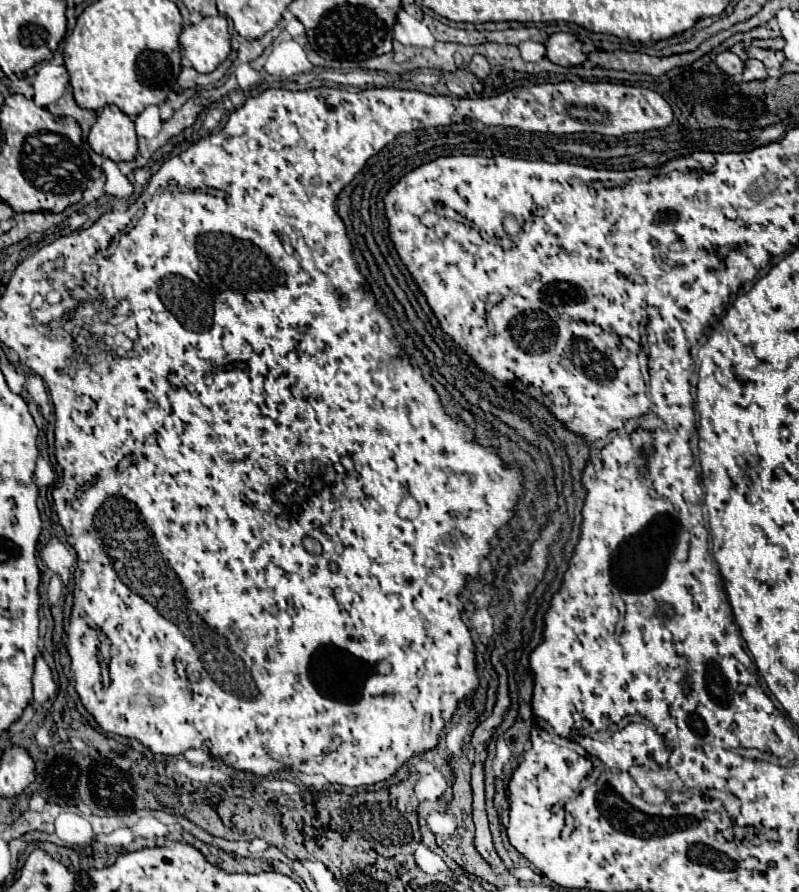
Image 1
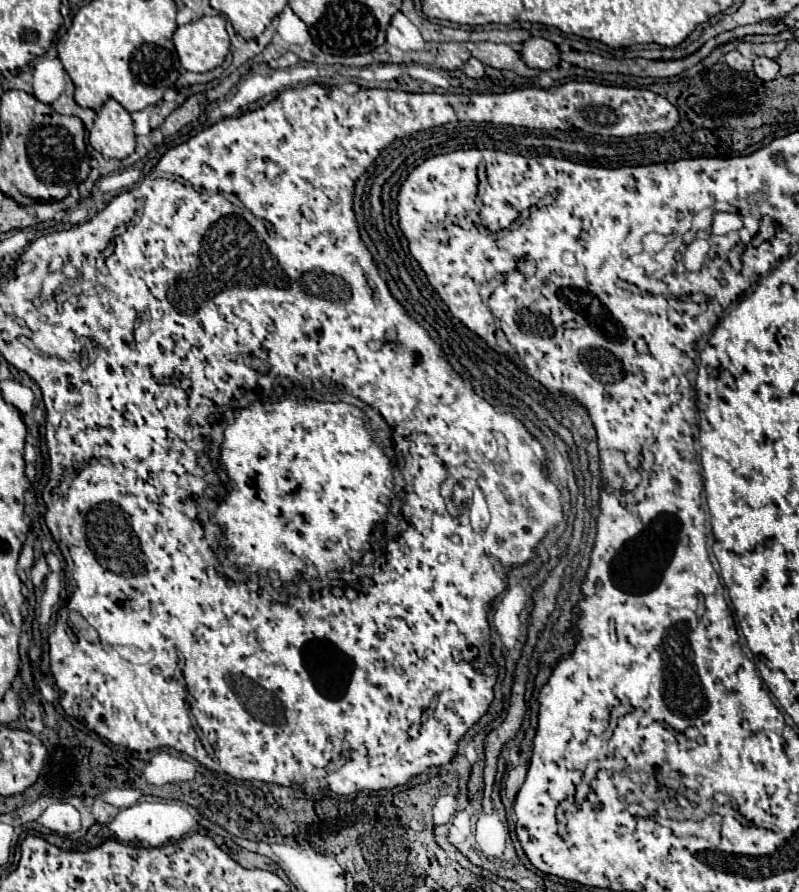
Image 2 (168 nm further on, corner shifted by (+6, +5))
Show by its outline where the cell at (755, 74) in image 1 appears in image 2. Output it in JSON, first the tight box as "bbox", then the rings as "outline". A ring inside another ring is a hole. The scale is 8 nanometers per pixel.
{"bbox":[753,57,779,81],"outline":[[[757,57],[753,61],[753,67],[755,67],[755,75],[763,81],[771,81],[779,75],[779,65],[775,63],[775,59],[769,57]]]}

